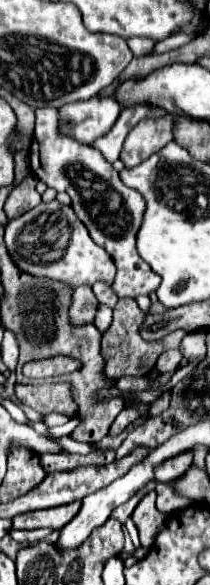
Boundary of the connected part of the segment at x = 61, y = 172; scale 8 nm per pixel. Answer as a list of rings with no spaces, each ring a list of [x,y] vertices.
[[[41,108],[35,112],[35,132],[33,144],[29,150],[29,166],[31,172],[45,182],[47,186],[55,188],[57,192],[63,190],[71,196],[71,206],[79,220],[87,226],[91,238],[103,246],[117,264],[117,276],[113,282],[113,290],[119,298],[137,298],[139,294],[151,294],[159,286],[157,274],[149,270],[147,262],[139,258],[135,248],[135,236],[141,226],[141,214],[145,212],[145,200],[137,190],[129,190],[121,180],[119,174],[113,170],[97,150],[75,142],[69,136],[59,134],[59,110],[57,108]]]

